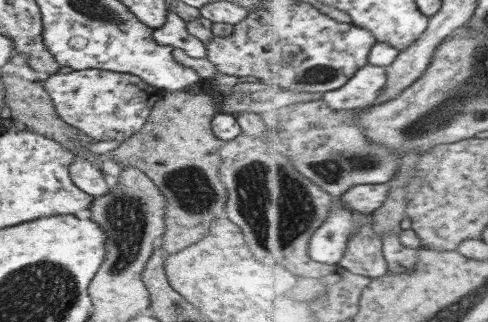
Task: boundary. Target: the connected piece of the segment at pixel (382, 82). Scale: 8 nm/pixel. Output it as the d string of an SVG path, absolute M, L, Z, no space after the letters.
M368 64L344 87L326 92L324 99L334 110L364 110L378 102L389 82L389 69Z

